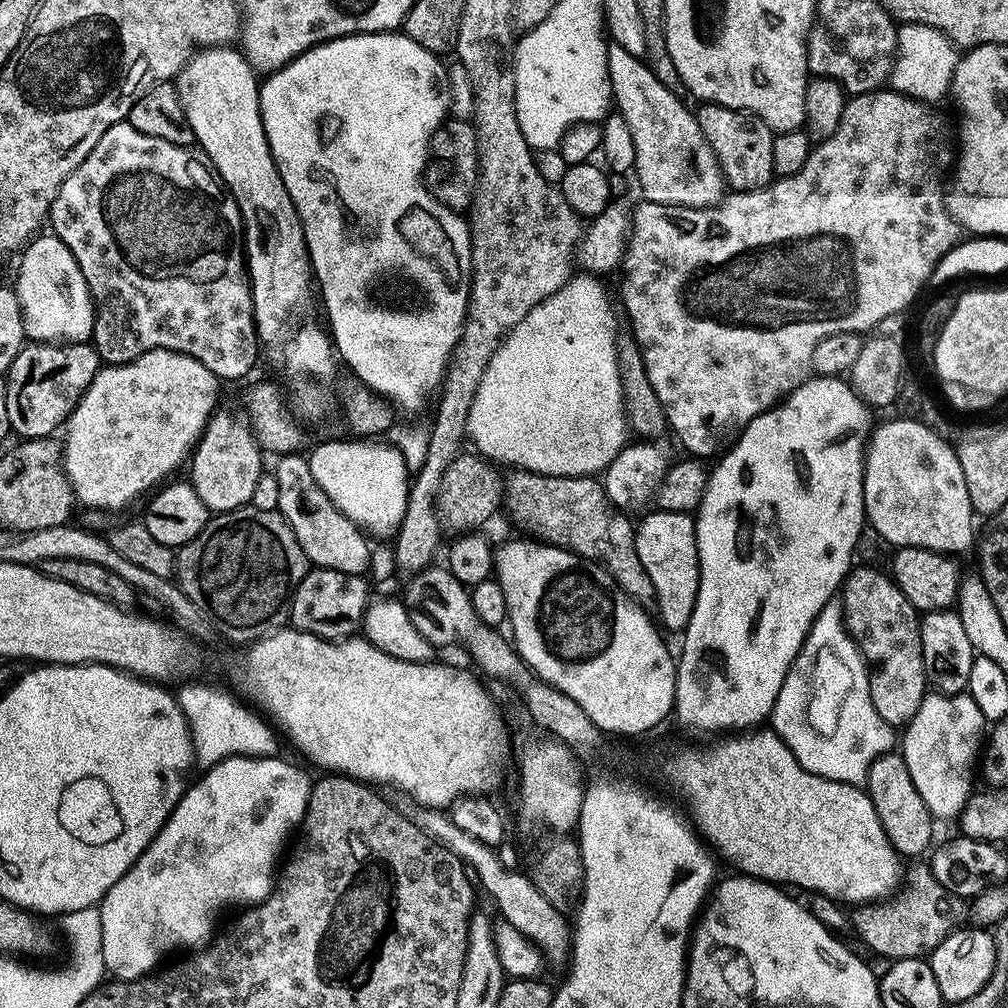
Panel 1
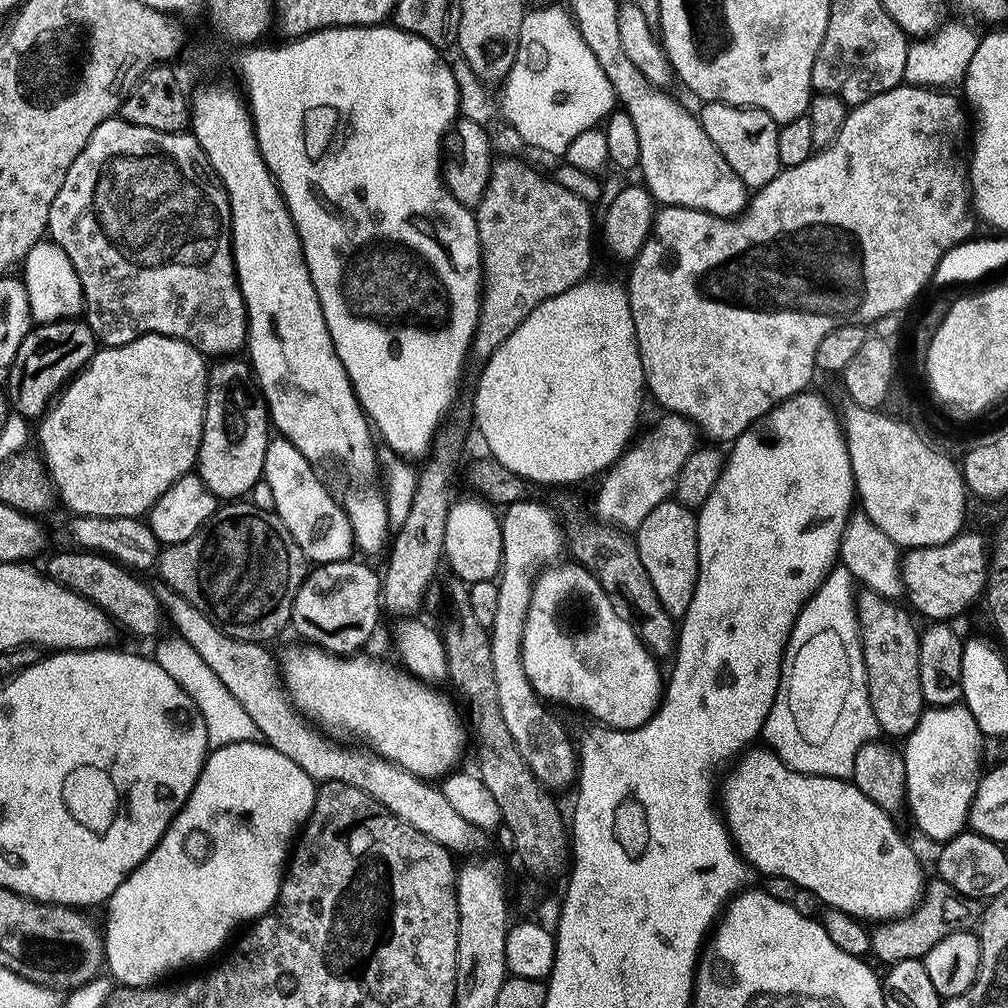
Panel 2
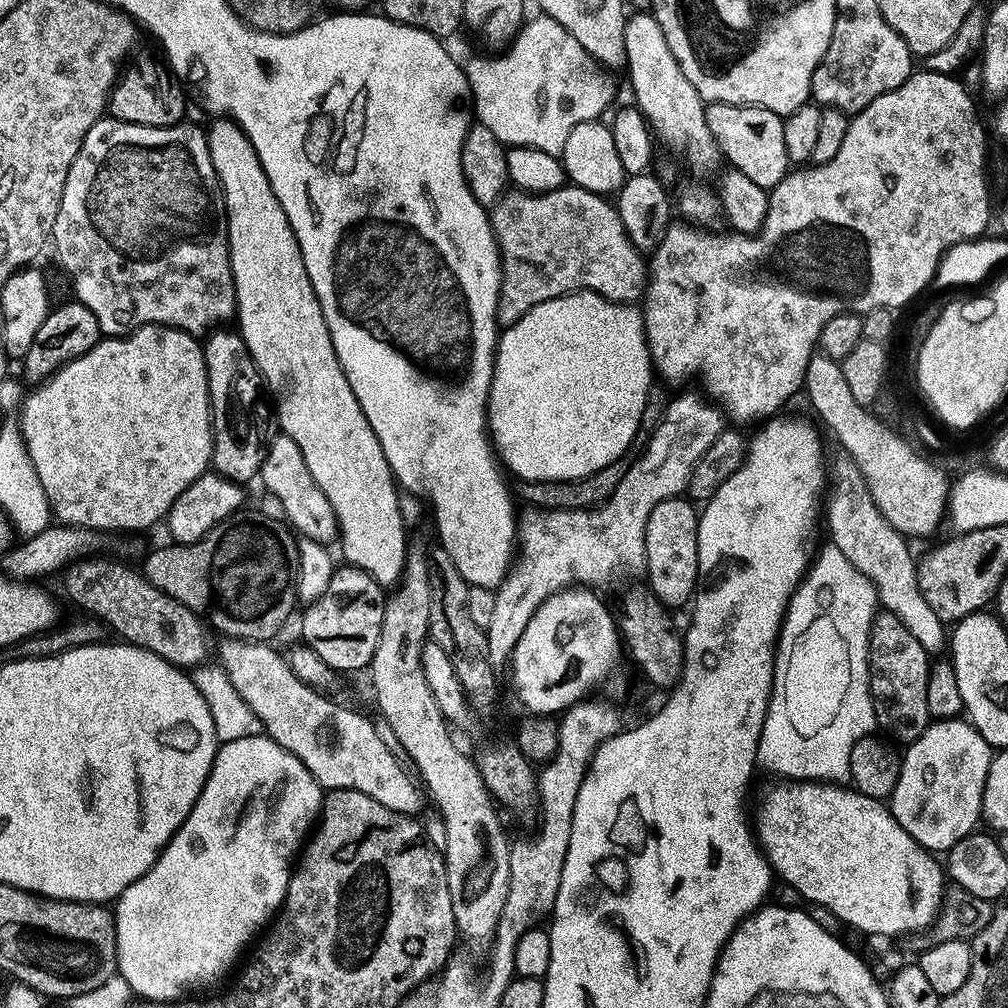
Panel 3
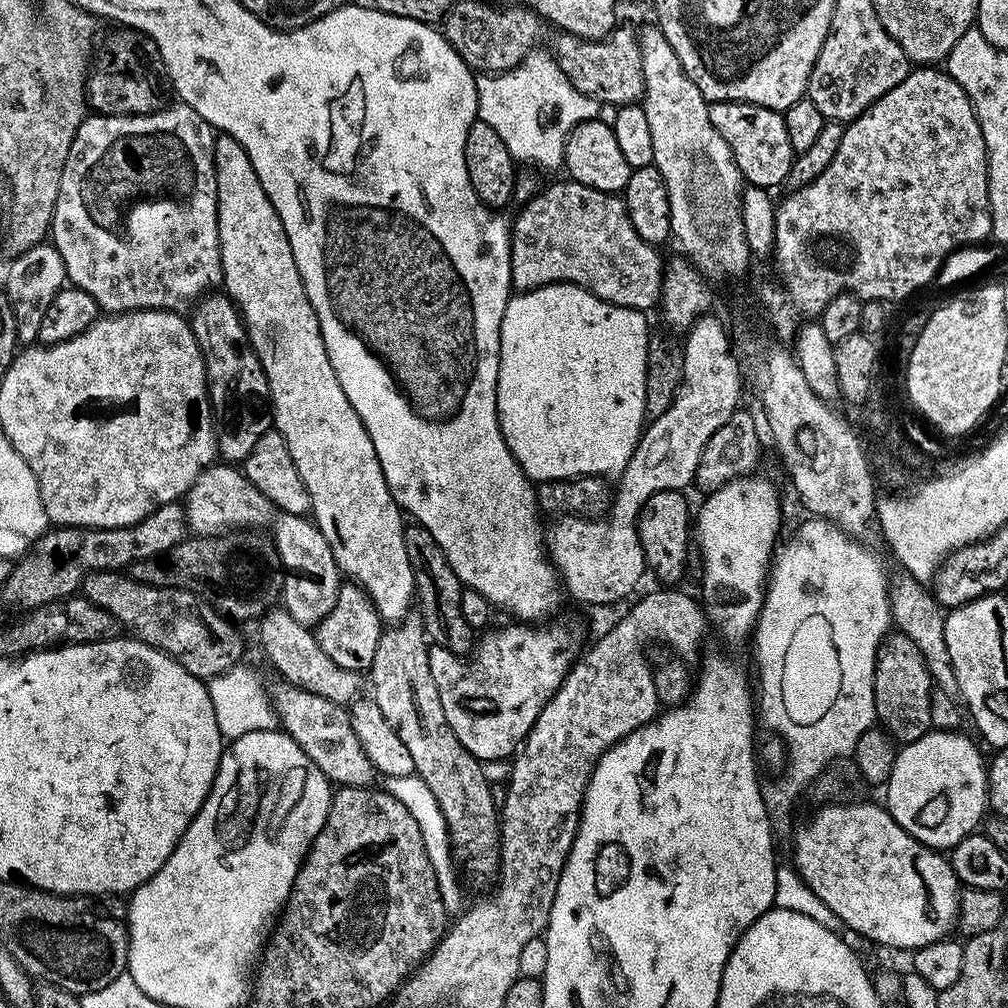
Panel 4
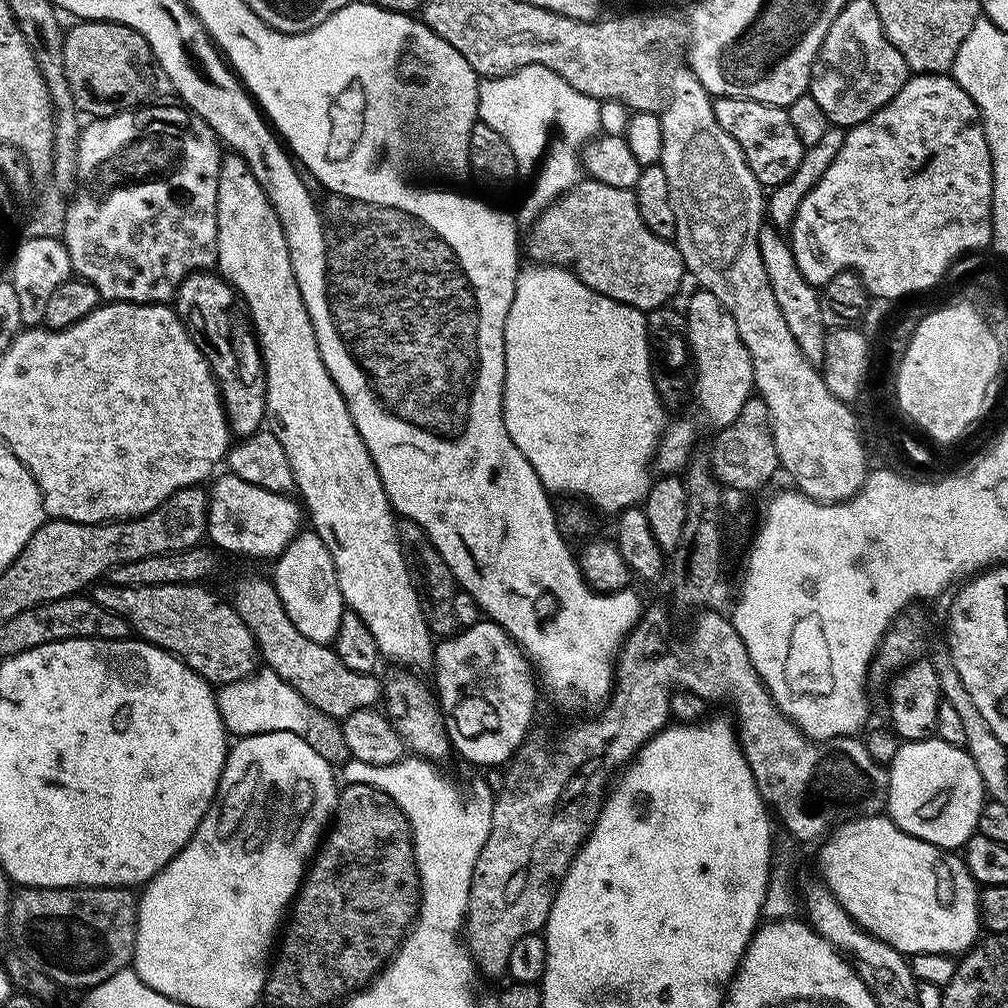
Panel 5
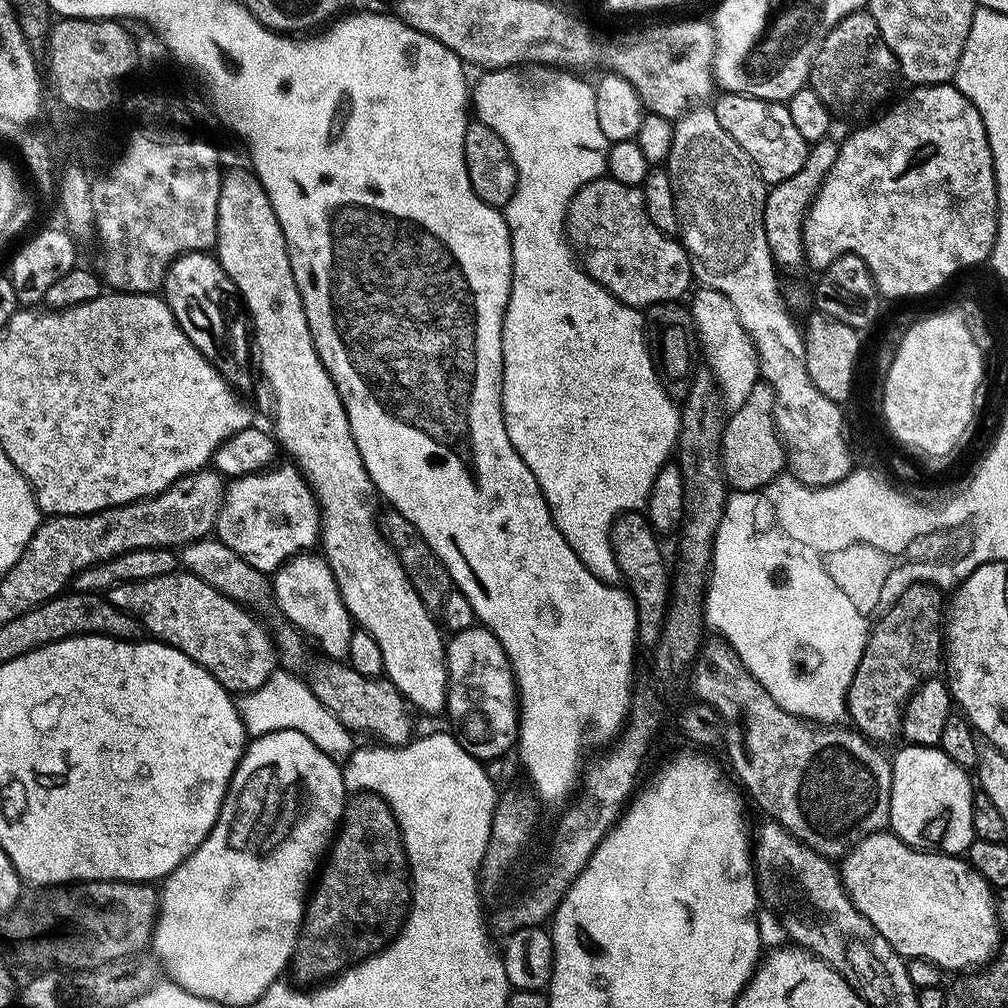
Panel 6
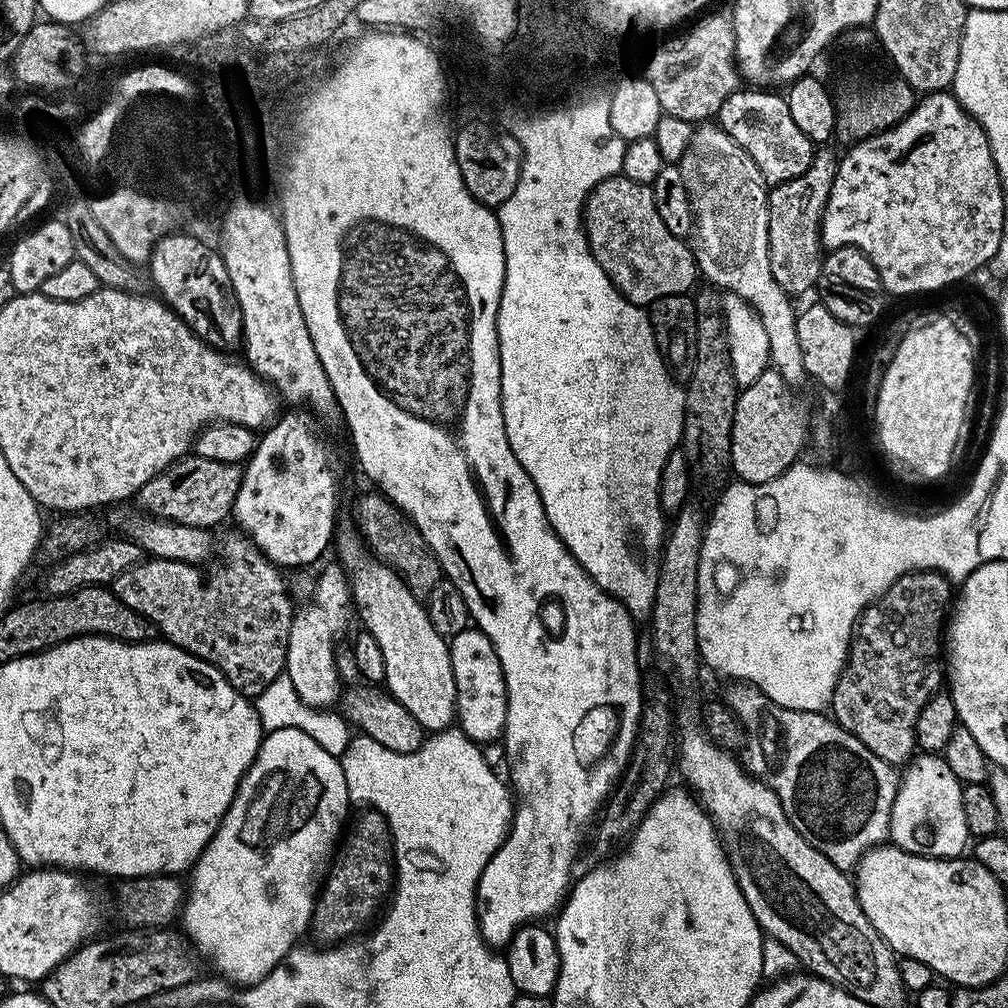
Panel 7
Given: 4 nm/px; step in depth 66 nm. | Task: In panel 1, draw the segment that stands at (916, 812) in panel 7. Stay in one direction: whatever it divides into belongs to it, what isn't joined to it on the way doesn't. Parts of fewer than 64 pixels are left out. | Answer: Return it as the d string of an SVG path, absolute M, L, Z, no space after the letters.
M967 692L954 696L927 693L918 712L905 727L900 752L914 786L935 819L955 819L971 796L974 764L977 765L985 732L984 715Z

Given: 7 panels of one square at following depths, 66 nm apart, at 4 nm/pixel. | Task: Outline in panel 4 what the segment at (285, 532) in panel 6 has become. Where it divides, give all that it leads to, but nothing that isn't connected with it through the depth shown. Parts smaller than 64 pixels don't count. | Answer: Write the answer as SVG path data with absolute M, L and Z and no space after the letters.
M218 462L208 465L184 498L189 531L197 537L219 536L240 529L264 530L273 523L274 505L248 481L239 467Z

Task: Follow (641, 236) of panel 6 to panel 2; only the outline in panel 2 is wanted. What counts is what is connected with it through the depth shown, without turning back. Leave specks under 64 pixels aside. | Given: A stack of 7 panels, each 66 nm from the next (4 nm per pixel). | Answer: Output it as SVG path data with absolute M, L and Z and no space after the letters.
M497 159L492 165L492 173L490 174L490 182L486 184L486 194L482 198L482 202L474 209L476 218L476 229L478 230L478 240L480 242L480 263L482 265L482 291L480 293L480 324L476 328L476 333L472 339L471 355L480 359L480 362L486 362L494 354L494 350L498 350L498 346L502 346L502 342L506 342L506 338L510 338L510 334L514 334L514 330L522 323L522 321L533 312L538 306L542 306L542 302L546 302L550 298L554 298L558 294L562 294L566 290L570 290L581 280L589 275L588 272L592 268L592 259L596 256L596 248L592 245L592 212L590 204L580 198L577 194L566 190L566 187L559 184L555 178L543 176L540 172L535 172L530 165L524 160L500 160Z

